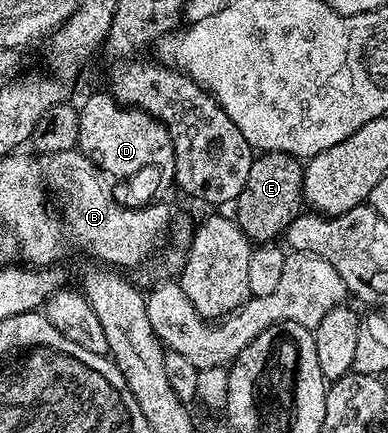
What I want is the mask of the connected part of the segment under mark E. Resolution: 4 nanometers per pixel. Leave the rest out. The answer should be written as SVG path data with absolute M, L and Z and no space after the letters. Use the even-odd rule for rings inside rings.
M263 152L254 159L248 183L233 203L233 217L245 236L253 244L271 244L282 239L289 224L299 217L304 209L303 201L304 163L292 154Z

